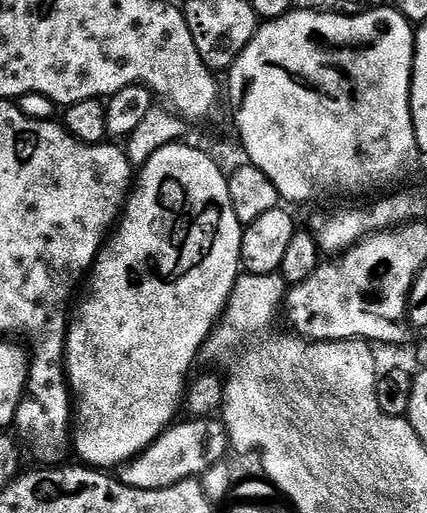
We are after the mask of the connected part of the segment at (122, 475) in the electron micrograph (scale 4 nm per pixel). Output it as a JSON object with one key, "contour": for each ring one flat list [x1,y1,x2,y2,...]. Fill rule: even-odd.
{"contour":[[200,417,194,423,177,422,168,428,144,451,131,462,119,468,118,478,121,483,134,489,162,489,173,487,187,479,196,479,208,474,209,471,225,462,224,454,230,451,228,428,223,422,212,417]]}

